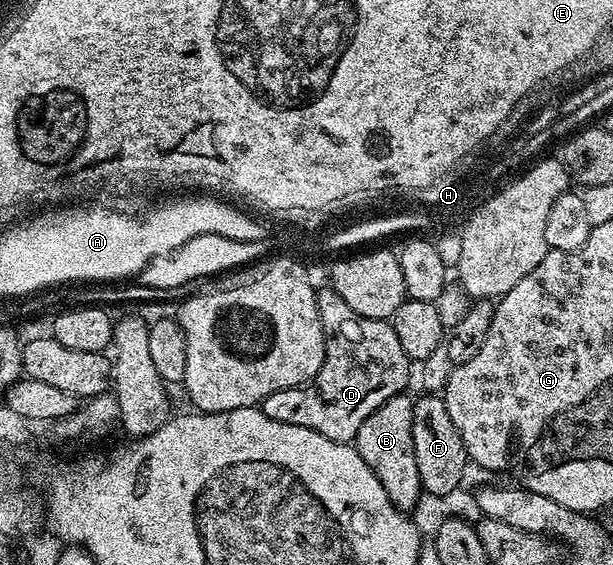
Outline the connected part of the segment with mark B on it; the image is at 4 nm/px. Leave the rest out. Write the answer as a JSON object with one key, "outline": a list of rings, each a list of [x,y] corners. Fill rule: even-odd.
{"outline":[[[401,394],[382,402],[366,422],[358,429],[354,447],[359,456],[374,470],[378,482],[382,482],[382,490],[394,502],[394,506],[401,512],[408,514],[416,507],[422,489],[418,478],[418,461],[414,459],[414,410],[412,409],[413,397]]]}

